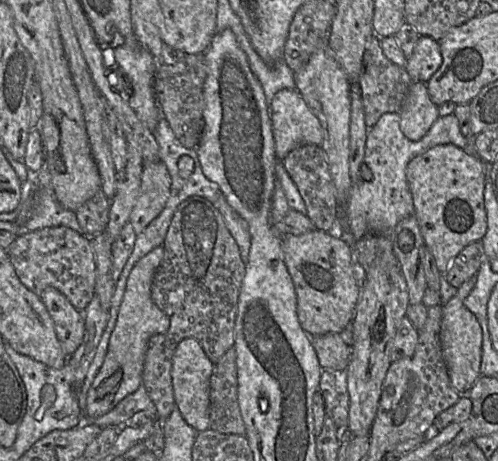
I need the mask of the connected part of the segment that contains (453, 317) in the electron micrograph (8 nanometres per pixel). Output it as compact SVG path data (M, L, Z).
M476 275L470 277L458 288L457 294L441 305L442 319L440 343L452 387L460 394L469 392L480 373L482 355L482 329L475 315L463 304L476 283Z

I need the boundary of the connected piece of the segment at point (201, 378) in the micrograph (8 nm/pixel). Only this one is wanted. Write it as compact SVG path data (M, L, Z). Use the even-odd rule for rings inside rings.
M194 338L182 340L172 358L171 376L175 405L186 423L197 432L209 428L209 389L213 365L200 343Z

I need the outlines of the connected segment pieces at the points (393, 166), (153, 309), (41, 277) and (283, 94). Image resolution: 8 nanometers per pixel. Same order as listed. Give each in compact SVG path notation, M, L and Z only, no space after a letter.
M384 113L368 128L363 163L359 180L351 183L344 215L356 240L365 234L390 237L395 226L404 218L414 215L412 196L406 179L406 166L415 156L439 144L454 144L470 154L476 152L472 140L465 137L454 114L439 116L426 134L417 141L409 140L400 130L399 114Z
M158 246L142 257L132 268L119 308L116 325L111 334L108 352L104 362L88 390L86 410L88 419L97 418L110 412L127 395L135 392L142 384L145 354L150 338L165 333L170 319L152 299L154 274L164 257L164 246Z
M65 226L45 227L18 235L6 252L21 283L39 297L45 288L54 287L80 312L92 300L96 264L90 237Z
M283 89L274 94L270 112L278 160L301 145L321 146L320 121L297 89Z

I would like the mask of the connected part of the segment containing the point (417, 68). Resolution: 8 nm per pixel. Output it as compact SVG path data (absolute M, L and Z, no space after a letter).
M420 36L404 68L411 81L427 83L440 68L442 60L439 41L430 36Z

